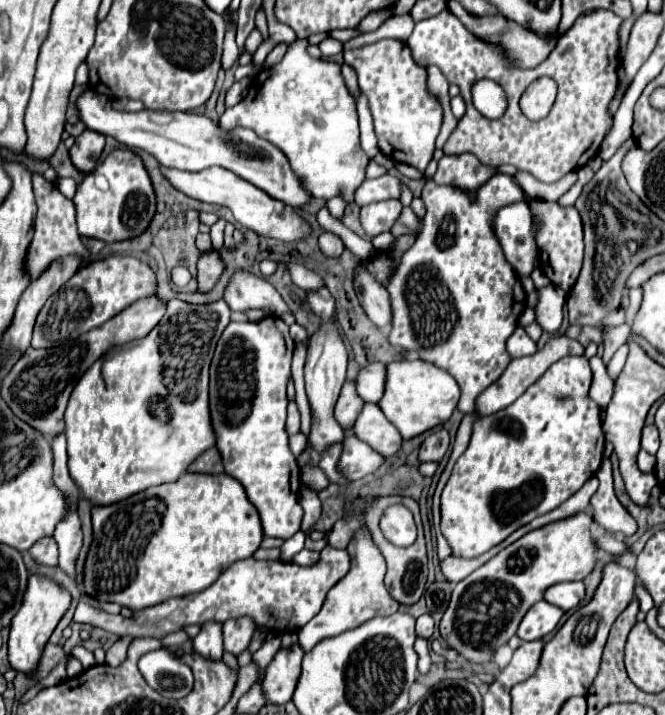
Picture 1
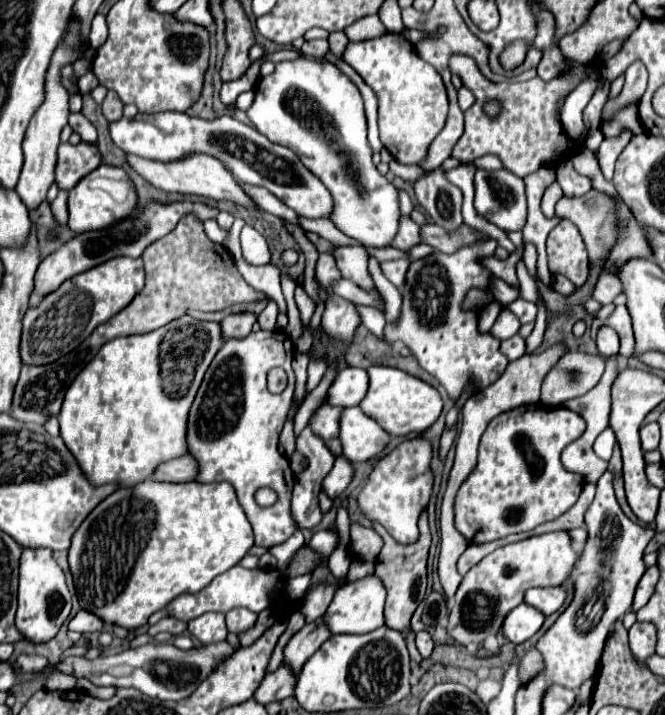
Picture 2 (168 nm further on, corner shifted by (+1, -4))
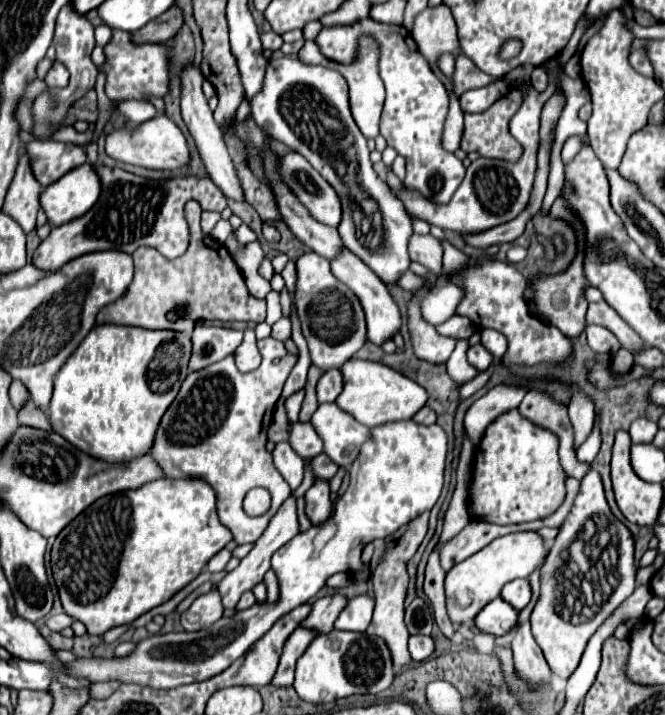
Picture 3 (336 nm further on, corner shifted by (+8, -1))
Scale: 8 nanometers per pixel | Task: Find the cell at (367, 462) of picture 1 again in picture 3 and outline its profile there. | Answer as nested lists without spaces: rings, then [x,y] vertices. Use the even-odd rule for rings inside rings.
[[[316,480],[312,488],[306,492],[306,512],[314,524],[328,520],[332,508],[330,500],[330,484],[326,480]]]

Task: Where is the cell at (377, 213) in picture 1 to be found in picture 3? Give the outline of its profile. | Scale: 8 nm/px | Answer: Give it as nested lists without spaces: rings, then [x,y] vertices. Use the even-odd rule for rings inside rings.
[[[412,234],[408,240],[408,254],[412,260],[426,266],[430,272],[434,274],[442,272],[442,246],[434,236]]]

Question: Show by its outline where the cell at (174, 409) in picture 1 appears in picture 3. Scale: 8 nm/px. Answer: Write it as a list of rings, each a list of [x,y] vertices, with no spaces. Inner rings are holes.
[[[116,324],[92,328],[90,334],[76,348],[74,356],[66,360],[66,364],[54,378],[54,396],[48,408],[52,430],[66,438],[78,450],[108,464],[124,464],[134,458],[150,454],[160,420],[168,406],[174,402],[184,378],[188,376],[190,356],[192,340],[188,332],[146,330]]]

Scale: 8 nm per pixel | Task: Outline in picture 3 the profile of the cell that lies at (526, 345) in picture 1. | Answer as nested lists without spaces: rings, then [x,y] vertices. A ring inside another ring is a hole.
[[[482,330],[482,344],[494,358],[502,358],[508,350],[508,340],[498,330]]]

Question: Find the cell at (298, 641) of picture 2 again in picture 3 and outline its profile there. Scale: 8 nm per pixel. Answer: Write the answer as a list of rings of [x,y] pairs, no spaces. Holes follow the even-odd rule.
[[[340,594],[324,596],[312,604],[312,610],[300,622],[300,628],[312,630],[316,634],[328,634],[330,630],[334,630],[334,620],[338,618],[338,614],[342,612],[344,606],[346,606],[344,596],[340,596]]]

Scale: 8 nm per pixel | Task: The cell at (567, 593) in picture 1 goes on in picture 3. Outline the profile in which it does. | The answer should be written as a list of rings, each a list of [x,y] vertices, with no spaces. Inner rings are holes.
[[[512,580],[502,588],[502,598],[506,602],[510,602],[514,608],[522,610],[530,604],[532,598],[532,590],[530,590],[530,582],[528,580]]]

